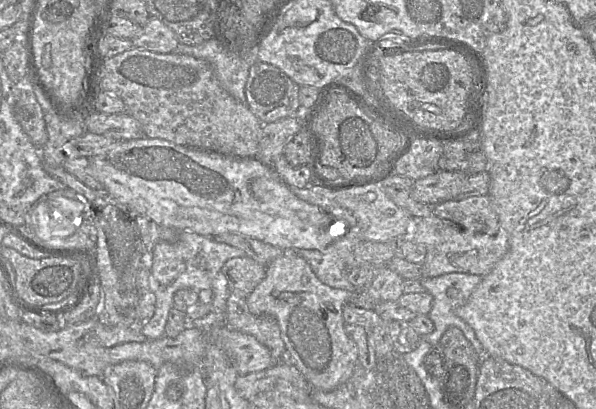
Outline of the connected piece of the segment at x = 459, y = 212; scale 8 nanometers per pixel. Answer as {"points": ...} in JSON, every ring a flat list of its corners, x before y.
{"points":[[487,194,438,203,433,206,433,215,474,233,496,235,502,231]]}

